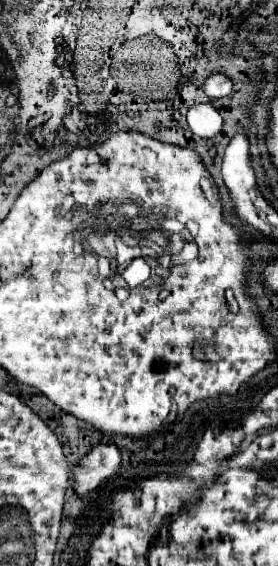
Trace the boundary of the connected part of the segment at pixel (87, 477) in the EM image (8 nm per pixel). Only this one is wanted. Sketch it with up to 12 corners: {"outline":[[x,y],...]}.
{"outline":[[92,448],[74,472],[80,498],[118,472],[120,450]]}

